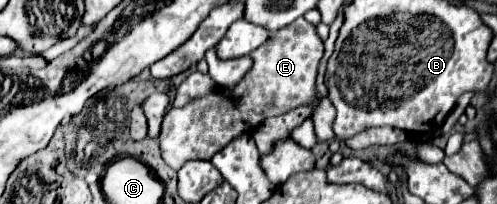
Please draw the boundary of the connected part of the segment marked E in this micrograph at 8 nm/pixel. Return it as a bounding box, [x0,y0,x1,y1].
[160,17,324,169]

